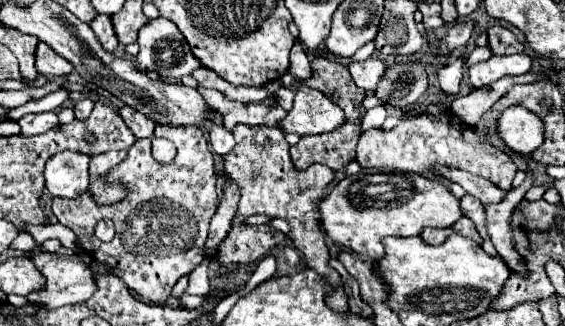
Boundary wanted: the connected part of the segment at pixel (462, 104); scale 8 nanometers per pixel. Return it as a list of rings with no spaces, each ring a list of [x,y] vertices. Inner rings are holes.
[[[526,73],[526,75],[506,75],[498,81],[494,81],[492,85],[486,85],[486,87],[480,87],[464,97],[456,97],[452,103],[450,103],[450,109],[456,117],[460,117],[462,123],[474,127],[476,121],[492,109],[494,101],[498,101],[506,91],[508,87],[516,85],[516,83],[530,83],[530,81],[538,81],[538,79],[544,79],[544,75],[536,75],[536,73]]]

